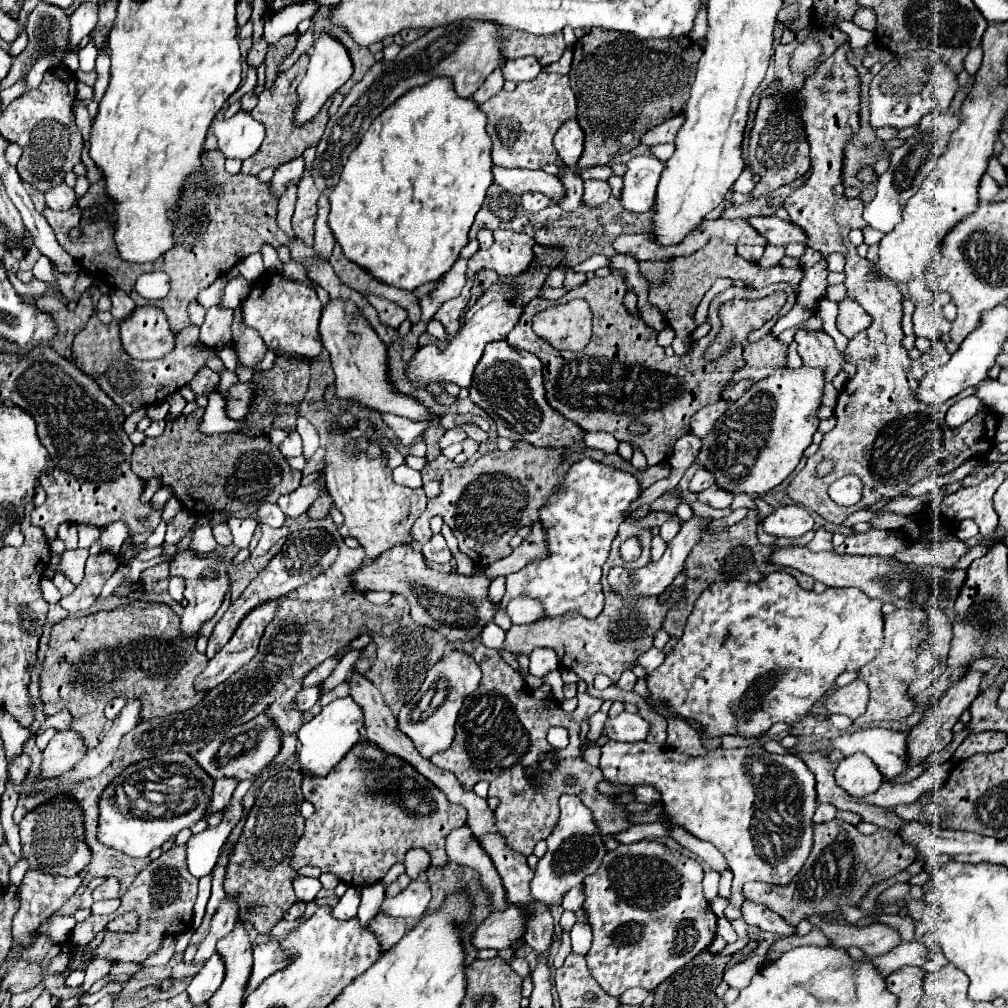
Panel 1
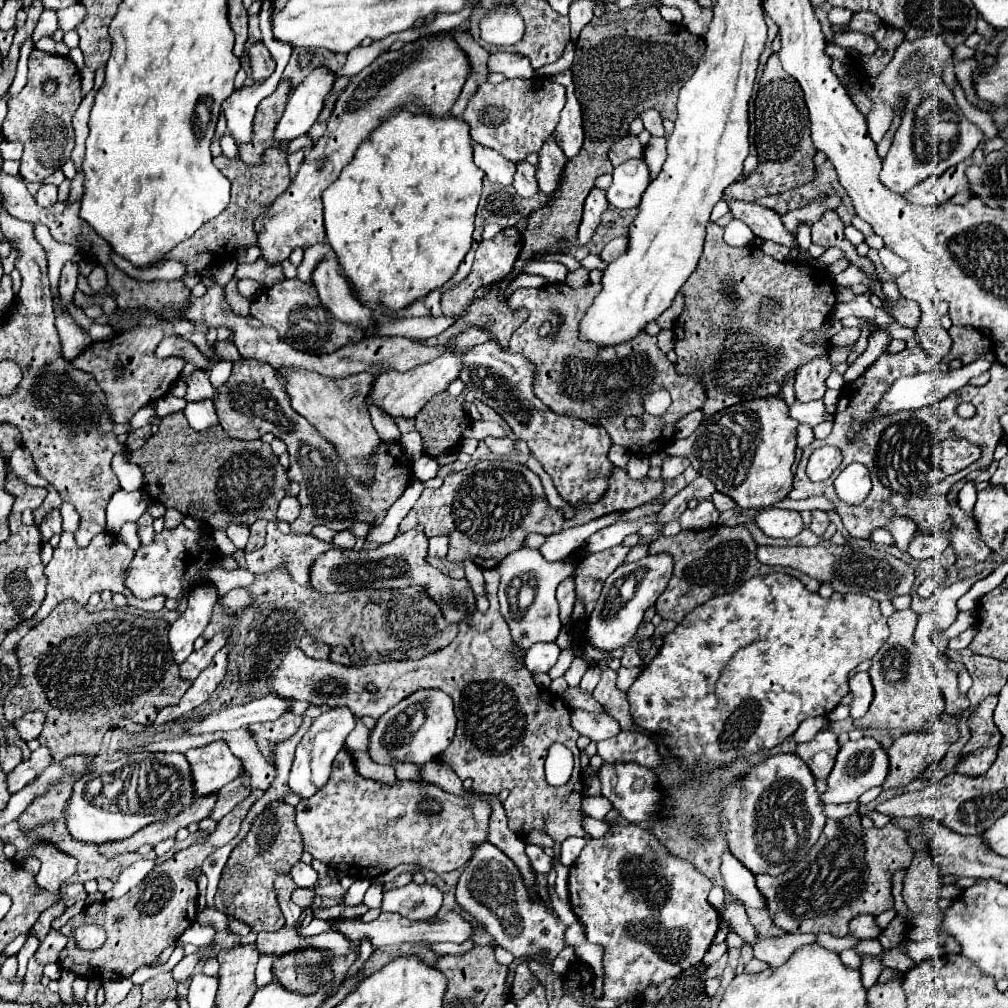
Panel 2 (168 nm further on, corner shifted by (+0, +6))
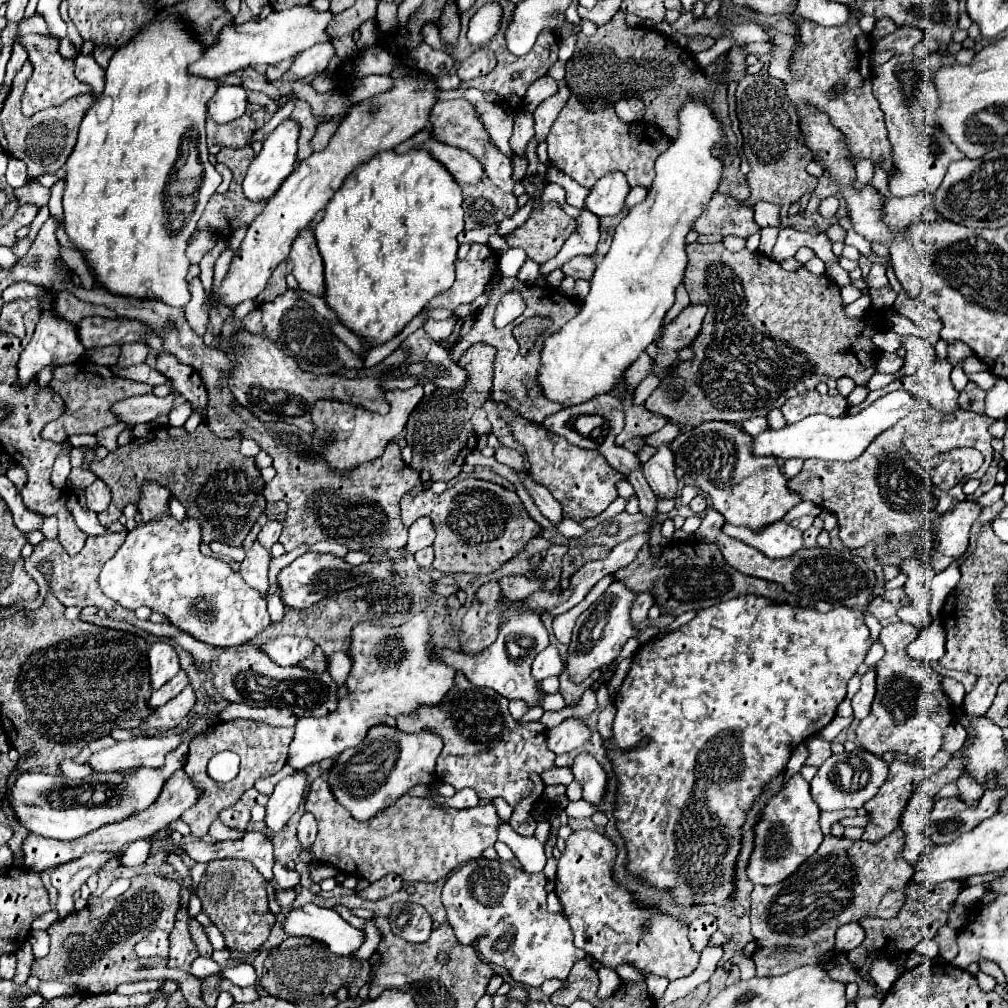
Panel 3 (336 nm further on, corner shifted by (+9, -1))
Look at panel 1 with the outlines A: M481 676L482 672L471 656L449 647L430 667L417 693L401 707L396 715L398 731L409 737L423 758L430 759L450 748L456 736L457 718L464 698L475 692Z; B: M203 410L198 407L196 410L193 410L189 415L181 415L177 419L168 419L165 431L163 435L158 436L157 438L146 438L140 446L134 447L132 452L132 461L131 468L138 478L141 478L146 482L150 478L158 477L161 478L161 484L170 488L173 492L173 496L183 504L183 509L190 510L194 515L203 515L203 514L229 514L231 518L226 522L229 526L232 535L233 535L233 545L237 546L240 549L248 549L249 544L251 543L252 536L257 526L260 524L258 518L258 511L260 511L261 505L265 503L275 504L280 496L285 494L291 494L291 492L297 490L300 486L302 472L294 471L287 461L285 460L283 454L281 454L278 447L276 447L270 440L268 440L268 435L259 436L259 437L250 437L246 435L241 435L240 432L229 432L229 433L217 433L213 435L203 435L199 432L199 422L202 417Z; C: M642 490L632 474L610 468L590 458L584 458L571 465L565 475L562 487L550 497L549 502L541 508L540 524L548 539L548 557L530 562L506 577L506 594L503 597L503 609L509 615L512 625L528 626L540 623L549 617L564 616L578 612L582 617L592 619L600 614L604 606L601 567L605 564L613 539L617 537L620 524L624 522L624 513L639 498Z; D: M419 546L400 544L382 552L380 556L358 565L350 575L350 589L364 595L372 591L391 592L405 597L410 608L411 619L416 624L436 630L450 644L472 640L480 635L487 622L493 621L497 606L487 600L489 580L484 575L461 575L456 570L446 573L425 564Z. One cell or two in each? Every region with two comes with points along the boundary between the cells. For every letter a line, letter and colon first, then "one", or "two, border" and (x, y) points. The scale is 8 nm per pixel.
A: one
B: two, border (231, 517), (250, 517), (258, 524)
C: two, border (504, 602), (511, 596), (520, 593), (531, 595), (540, 603), (546, 616)
D: one

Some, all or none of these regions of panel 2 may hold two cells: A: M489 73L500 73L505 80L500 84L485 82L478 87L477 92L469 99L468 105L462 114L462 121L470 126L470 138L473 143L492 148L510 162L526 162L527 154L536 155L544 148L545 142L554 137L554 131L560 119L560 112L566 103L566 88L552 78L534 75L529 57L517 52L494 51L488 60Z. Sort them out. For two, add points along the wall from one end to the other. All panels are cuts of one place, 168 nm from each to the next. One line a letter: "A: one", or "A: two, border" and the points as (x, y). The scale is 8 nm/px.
A: two, border (534, 75), (528, 78), (517, 76), (507, 79)

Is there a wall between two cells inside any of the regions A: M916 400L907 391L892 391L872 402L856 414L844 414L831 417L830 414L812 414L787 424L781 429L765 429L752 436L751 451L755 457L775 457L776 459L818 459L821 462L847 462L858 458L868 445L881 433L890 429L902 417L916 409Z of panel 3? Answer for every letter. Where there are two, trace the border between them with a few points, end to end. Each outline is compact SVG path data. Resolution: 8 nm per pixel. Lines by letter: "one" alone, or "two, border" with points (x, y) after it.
A: one

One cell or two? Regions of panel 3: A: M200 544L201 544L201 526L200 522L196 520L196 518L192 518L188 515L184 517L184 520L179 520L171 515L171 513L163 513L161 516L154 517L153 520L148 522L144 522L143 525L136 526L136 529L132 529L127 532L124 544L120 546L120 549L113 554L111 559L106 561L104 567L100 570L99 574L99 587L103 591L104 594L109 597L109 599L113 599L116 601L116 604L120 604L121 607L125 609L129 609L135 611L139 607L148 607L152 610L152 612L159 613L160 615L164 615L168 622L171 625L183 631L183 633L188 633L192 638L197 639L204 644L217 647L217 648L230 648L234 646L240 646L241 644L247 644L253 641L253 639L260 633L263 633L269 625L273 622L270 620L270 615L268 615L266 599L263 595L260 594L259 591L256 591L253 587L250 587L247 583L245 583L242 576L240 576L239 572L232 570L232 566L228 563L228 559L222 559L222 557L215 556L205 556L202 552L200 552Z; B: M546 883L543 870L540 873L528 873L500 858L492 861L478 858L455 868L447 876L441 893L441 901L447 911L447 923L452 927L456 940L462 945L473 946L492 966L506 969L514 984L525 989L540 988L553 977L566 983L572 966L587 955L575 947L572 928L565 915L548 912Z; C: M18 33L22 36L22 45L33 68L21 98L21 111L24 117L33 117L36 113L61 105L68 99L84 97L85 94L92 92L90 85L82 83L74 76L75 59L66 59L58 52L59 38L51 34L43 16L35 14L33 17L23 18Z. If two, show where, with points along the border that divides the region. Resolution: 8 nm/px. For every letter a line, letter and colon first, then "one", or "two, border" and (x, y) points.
A: one
B: one
C: two, border (22, 36), (35, 33), (55, 37)

